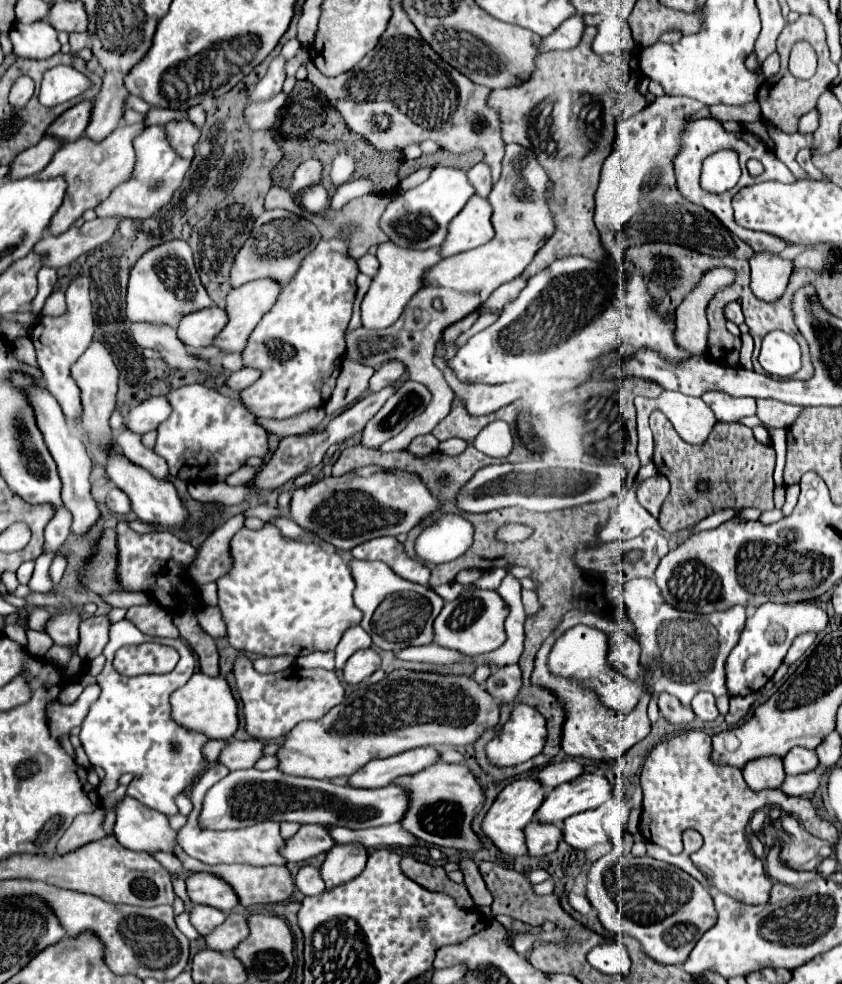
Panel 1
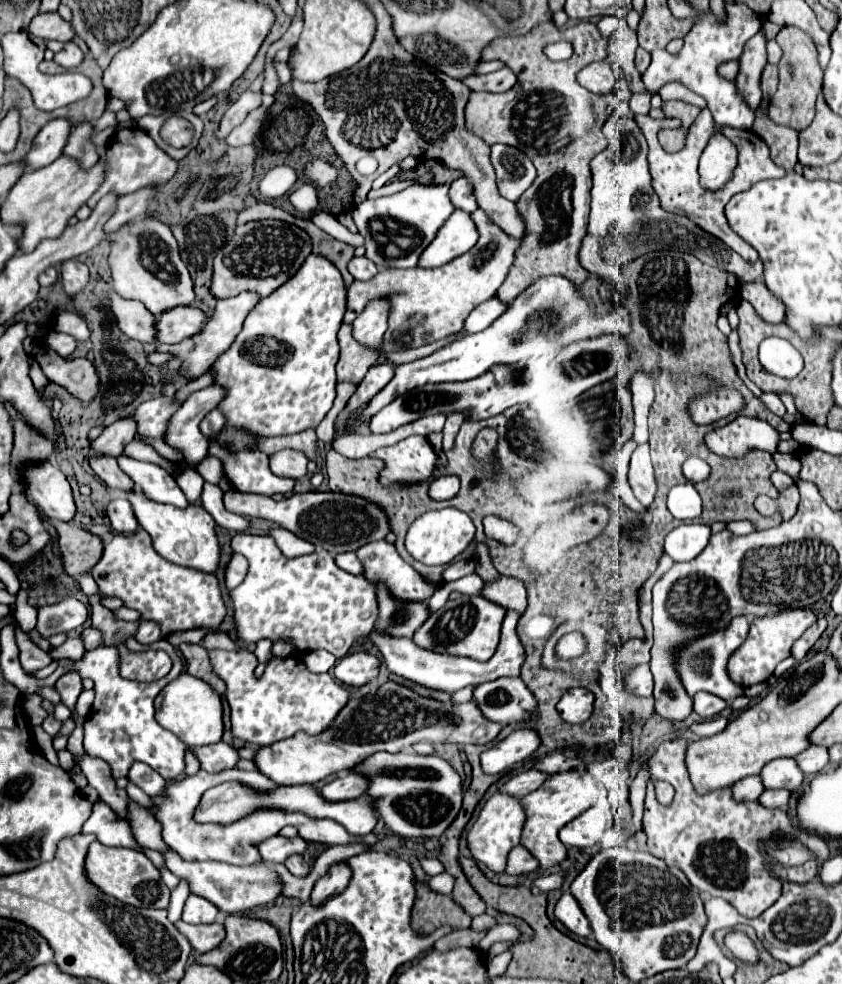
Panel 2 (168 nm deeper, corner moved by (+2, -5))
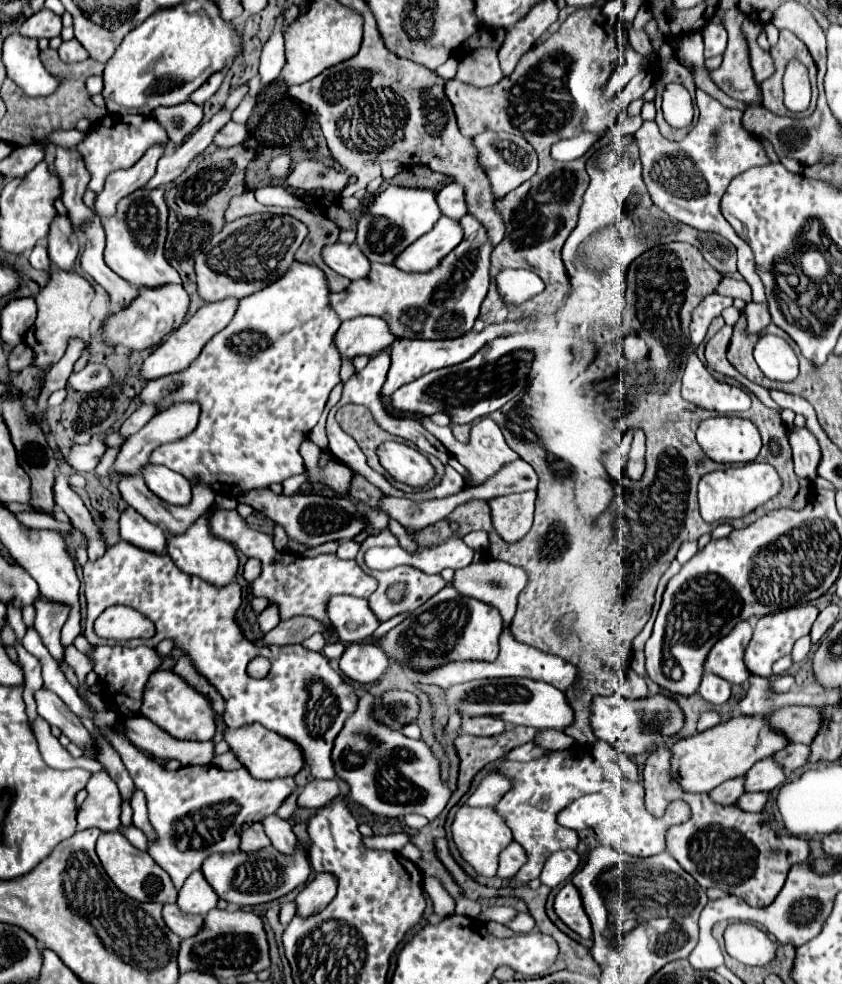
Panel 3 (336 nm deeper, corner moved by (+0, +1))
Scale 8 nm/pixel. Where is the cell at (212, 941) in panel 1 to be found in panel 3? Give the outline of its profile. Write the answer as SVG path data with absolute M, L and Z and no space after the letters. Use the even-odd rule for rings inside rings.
M164 905L162 919L168 925L168 929L176 933L180 939L186 939L188 935L196 935L196 931L200 931L204 923L200 915L186 915L178 909L178 905Z

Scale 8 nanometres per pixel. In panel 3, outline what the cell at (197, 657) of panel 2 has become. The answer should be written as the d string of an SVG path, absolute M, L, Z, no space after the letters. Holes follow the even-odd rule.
M182 655L182 657L178 659L178 663L174 665L174 673L176 673L178 677L182 677L182 679L184 679L190 687L194 687L198 693L202 693L202 695L210 701L214 713L218 713L218 715L224 713L224 699L222 699L222 695L192 667L192 663L190 663L190 659L188 659L186 655Z

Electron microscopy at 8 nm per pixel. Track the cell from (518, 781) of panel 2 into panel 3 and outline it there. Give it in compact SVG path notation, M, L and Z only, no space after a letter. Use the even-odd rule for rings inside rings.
M486 775L464 805L494 807L494 803L500 801L500 795L504 795L504 791L508 791L508 779L504 779L502 775Z

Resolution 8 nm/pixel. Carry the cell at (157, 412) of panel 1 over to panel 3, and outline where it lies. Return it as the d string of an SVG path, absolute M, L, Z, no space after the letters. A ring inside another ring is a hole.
M94 435L90 443L86 445L72 445L70 453L64 457L64 461L74 469L82 473L94 471L94 467L100 463L100 457L104 455L106 447L102 443L104 435Z

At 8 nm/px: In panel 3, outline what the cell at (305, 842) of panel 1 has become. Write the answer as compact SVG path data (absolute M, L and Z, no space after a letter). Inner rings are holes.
M252 823L240 833L240 851L252 853L252 851L260 851L266 845L268 845L268 837L264 835L260 823Z

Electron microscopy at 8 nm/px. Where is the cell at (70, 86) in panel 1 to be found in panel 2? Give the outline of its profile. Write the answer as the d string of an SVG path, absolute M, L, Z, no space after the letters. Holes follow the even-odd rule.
M18 31L18 33L8 33L4 37L4 71L10 77L20 79L34 97L34 105L42 111L54 111L58 107L66 107L74 101L80 101L92 93L92 81L86 75L68 71L60 75L46 75L38 69L42 57L46 51L46 41L40 37L32 37L28 31Z

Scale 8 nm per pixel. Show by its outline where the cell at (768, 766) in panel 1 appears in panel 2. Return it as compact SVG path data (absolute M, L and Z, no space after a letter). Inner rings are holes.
M752 775L752 777L744 777L742 781L738 781L738 785L732 787L734 799L738 801L756 801L764 791L762 785L762 777L760 775Z

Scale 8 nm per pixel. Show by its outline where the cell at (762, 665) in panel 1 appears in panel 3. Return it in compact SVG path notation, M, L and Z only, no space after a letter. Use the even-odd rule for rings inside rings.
M800 605L800 607L790 607L772 615L764 615L758 619L756 627L754 627L754 635L750 645L746 647L746 655L744 655L744 663L748 667L748 671L752 675L760 675L760 677L772 677L772 665L774 661L778 661L780 657L788 655L792 651L792 645L802 637L810 633L812 623L818 617L818 609L816 605Z

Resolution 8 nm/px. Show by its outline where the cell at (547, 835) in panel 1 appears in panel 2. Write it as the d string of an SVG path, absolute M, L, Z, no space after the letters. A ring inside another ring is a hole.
M518 845L510 851L506 873L522 875L522 873L530 873L530 871L536 871L536 869L538 869L538 859L534 859L532 853L528 853L524 845Z

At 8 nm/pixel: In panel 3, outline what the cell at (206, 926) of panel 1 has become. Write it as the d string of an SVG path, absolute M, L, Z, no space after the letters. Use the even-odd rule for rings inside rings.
M194 871L182 889L178 891L178 907L184 913L196 913L196 915L206 915L210 909L214 909L218 903L218 895L214 889L208 885L206 877L202 871Z

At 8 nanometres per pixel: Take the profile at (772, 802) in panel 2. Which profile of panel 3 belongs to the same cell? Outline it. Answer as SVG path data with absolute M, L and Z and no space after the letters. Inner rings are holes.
M744 793L736 801L736 807L748 813L760 813L768 801L768 793Z

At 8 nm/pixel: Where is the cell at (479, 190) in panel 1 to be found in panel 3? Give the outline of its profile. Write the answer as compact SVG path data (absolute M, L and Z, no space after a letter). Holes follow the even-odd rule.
M456 183L446 185L442 191L436 193L436 203L442 211L442 215L460 221L466 211L464 211L464 189L456 187Z

